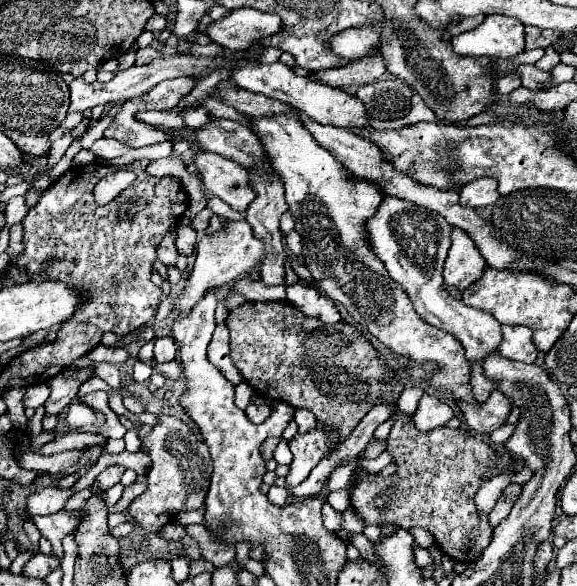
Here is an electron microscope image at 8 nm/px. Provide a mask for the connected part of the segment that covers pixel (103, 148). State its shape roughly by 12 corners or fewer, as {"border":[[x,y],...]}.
{"border":[[102,137],[90,147],[96,157],[112,159],[126,153],[126,145]]}

